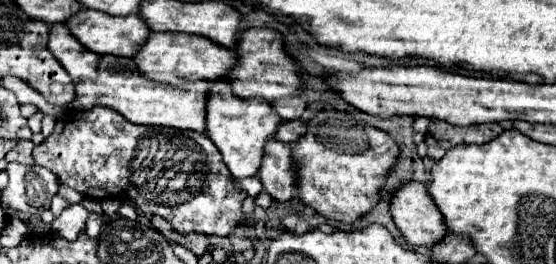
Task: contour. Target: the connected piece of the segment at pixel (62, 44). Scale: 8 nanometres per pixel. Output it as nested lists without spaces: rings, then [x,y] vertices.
[[[64,23],[50,27],[48,49],[60,61],[60,65],[68,71],[72,81],[96,79],[96,63],[98,55],[82,49],[82,43],[66,29]]]

